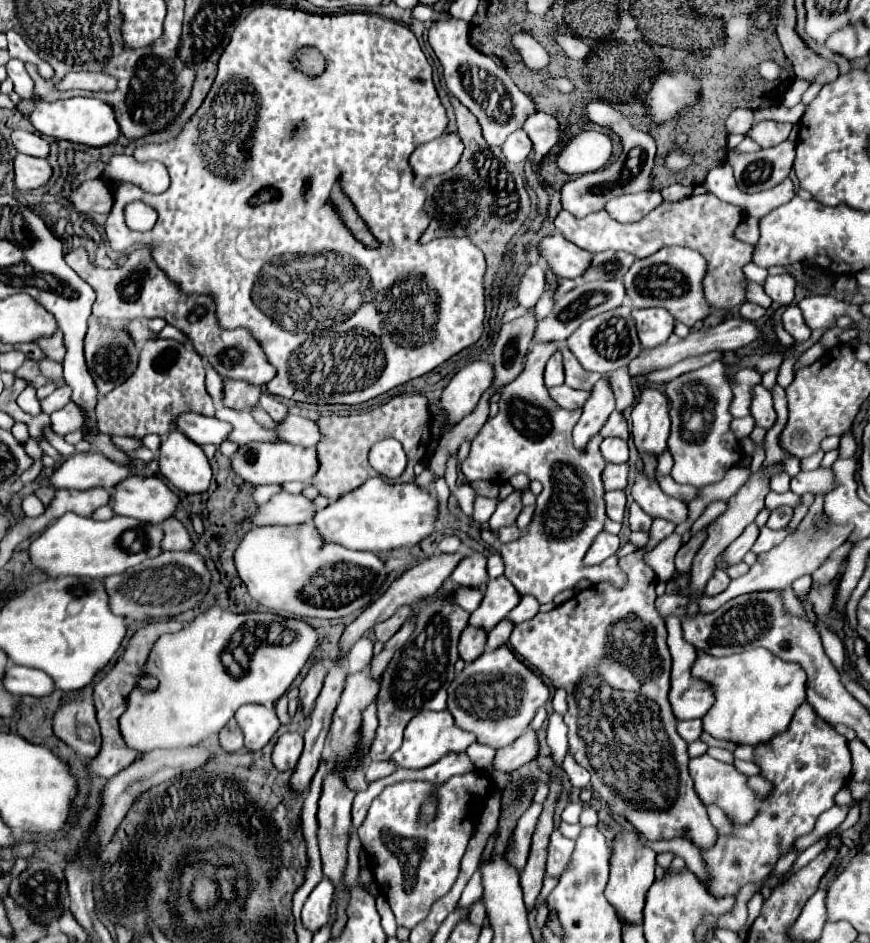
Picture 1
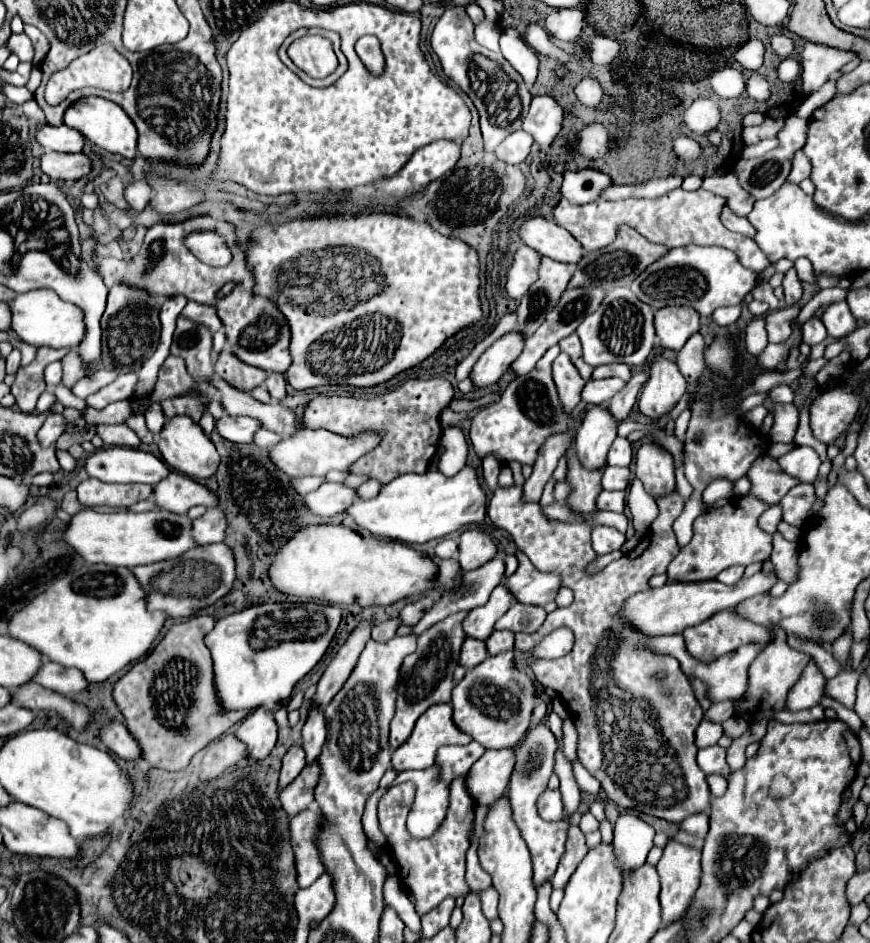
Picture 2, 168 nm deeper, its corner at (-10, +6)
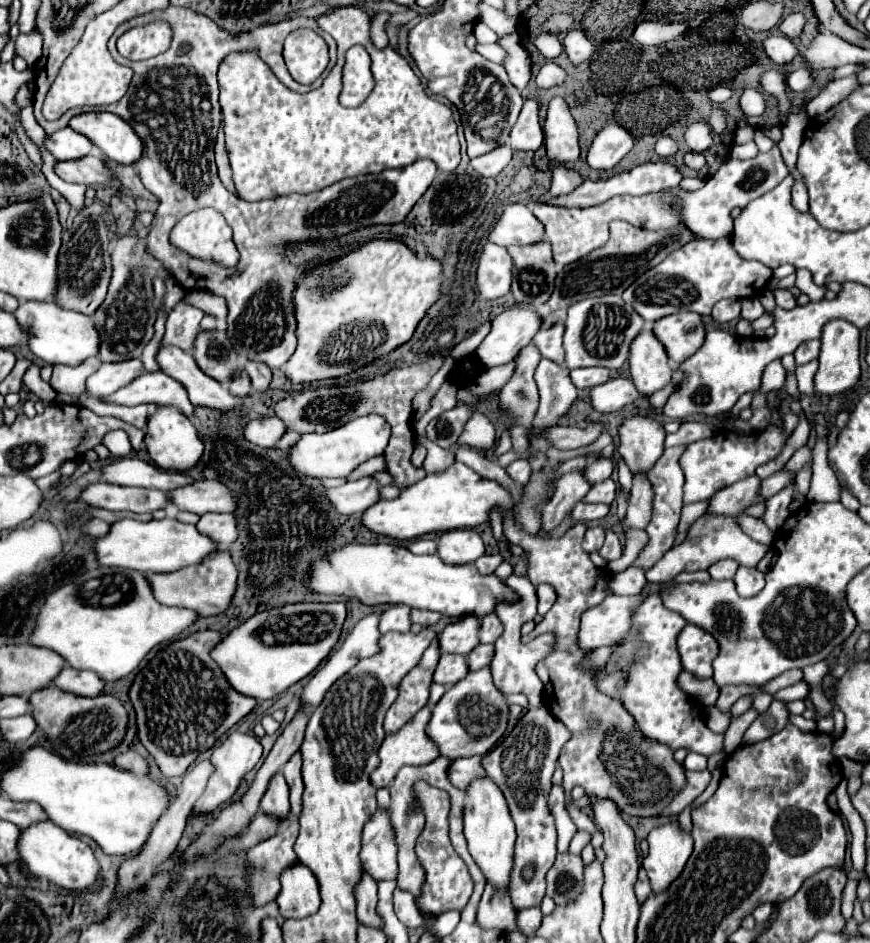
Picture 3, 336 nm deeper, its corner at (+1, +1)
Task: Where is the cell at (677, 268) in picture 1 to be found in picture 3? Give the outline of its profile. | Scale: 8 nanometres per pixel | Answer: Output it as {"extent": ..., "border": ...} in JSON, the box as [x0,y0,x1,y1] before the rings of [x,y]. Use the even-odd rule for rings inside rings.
{"extent":[623,238,773,322],"border":[[[701,238],[701,240],[693,240],[691,244],[685,244],[679,250],[671,252],[661,264],[657,264],[655,268],[647,270],[643,276],[639,276],[639,280],[635,280],[623,292],[623,300],[633,304],[635,312],[639,312],[639,316],[643,316],[643,320],[647,320],[647,322],[655,322],[663,316],[669,316],[669,314],[675,314],[681,310],[697,312],[703,316],[703,314],[711,314],[711,308],[723,298],[751,298],[753,294],[761,294],[771,276],[773,276],[773,272],[765,264],[755,262],[755,260],[743,260],[733,250],[731,238],[723,238],[723,240],[703,240]]]}

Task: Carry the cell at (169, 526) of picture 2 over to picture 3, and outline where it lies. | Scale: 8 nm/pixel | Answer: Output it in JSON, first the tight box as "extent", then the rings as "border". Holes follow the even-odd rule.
{"extent":[93,518,217,572],"border":[[[175,518],[137,522],[137,520],[119,520],[111,524],[111,530],[105,536],[93,538],[95,556],[101,566],[111,568],[129,568],[137,572],[173,572],[185,568],[187,564],[199,564],[207,554],[217,550],[217,544],[207,536],[199,534],[195,526],[183,524]]]}

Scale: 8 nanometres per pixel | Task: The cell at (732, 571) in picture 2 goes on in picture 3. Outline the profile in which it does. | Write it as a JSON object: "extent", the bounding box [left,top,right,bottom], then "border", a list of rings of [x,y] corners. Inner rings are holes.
{"extent":[707,560,739,580],"border":[[[721,560],[721,562],[713,564],[707,572],[711,574],[713,580],[731,580],[731,578],[735,576],[737,568],[739,568],[739,566],[735,564],[735,560]]]}

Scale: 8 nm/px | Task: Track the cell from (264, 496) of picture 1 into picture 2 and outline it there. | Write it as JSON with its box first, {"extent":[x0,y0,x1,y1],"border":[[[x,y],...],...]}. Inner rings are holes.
{"extent":[292,477,326,495],"border":[[[302,477],[302,479],[294,479],[294,483],[292,483],[292,485],[294,485],[296,493],[306,495],[306,493],[310,493],[310,491],[318,489],[324,481],[326,481],[324,477]]]}

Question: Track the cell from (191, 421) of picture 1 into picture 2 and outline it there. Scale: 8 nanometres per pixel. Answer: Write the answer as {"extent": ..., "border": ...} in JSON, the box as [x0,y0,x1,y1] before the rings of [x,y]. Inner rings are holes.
{"extent":[216,415,262,443],"border":[[[224,415],[220,421],[216,421],[216,429],[228,441],[252,443],[254,433],[258,429],[262,429],[262,423],[258,423],[256,419],[250,419],[250,417],[230,417],[230,415]]]}

